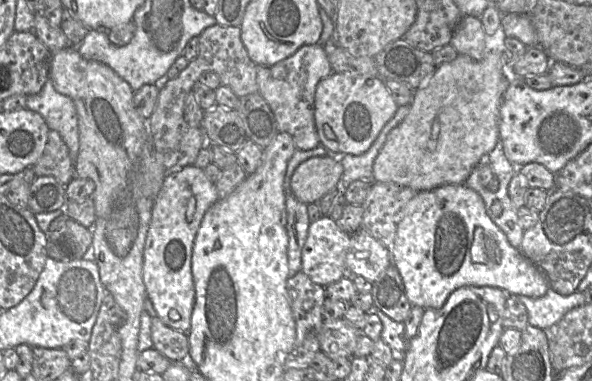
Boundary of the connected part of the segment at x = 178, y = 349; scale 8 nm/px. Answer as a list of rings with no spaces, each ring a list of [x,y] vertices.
[[[159,317],[152,318],[153,347],[171,362],[184,361],[189,356],[188,335],[166,326]]]

